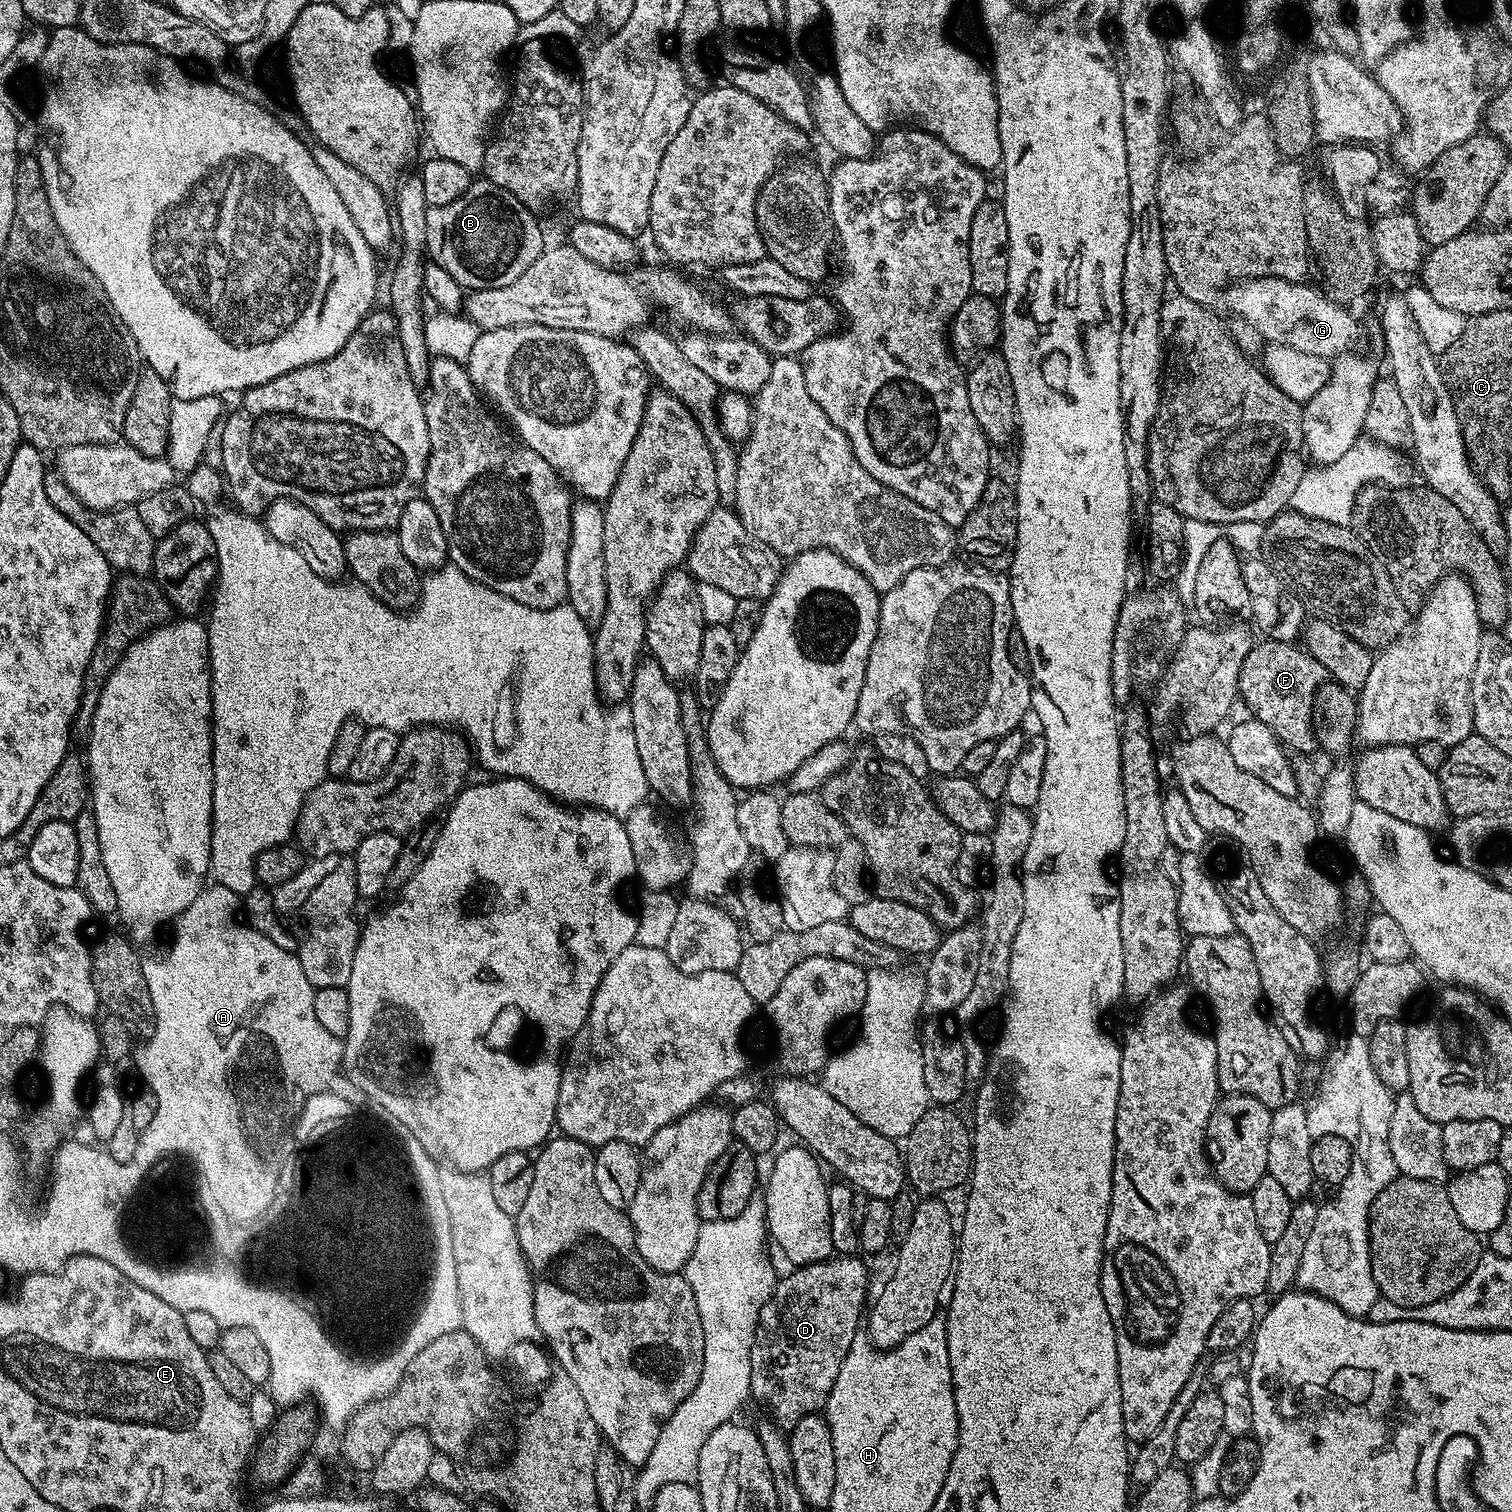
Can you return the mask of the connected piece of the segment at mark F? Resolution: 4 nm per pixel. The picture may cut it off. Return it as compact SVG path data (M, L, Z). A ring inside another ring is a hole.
M1267 638L1253 643L1250 654L1242 662L1242 670L1238 674L1238 696L1249 708L1251 715L1260 720L1278 737L1280 743L1287 746L1293 753L1317 751L1316 725L1314 713L1316 710L1316 692L1325 683L1326 673L1323 666L1308 655L1303 647L1287 640L1276 641Z

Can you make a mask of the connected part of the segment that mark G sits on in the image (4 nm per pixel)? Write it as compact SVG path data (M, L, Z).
M1258 276L1256 278L1250 278L1249 280L1238 280L1228 285L1226 291L1223 293L1224 300L1228 303L1228 308L1236 316L1241 316L1242 319L1248 320L1248 324L1257 332L1260 336L1265 336L1265 341L1268 344L1285 344L1290 346L1294 350L1302 350L1302 354L1314 354L1315 356L1322 356L1325 358L1335 358L1337 356L1343 356L1345 354L1351 353L1352 348L1360 340L1360 324L1355 320L1354 317L1348 313L1349 309L1343 304L1338 304L1336 301L1331 300L1327 294L1325 294L1319 287L1311 288L1311 283L1301 282L1299 280L1283 280L1277 276Z

